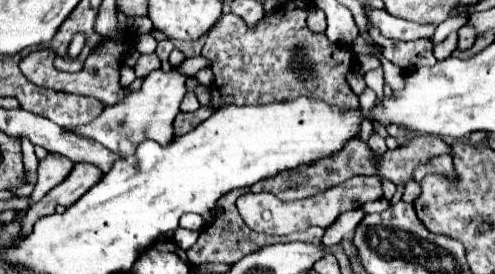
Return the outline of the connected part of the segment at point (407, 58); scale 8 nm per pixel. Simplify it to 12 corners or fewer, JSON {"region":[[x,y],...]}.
{"region":[[375,26],[369,36],[383,56],[401,70],[433,66],[429,38],[401,42],[385,38]]}

